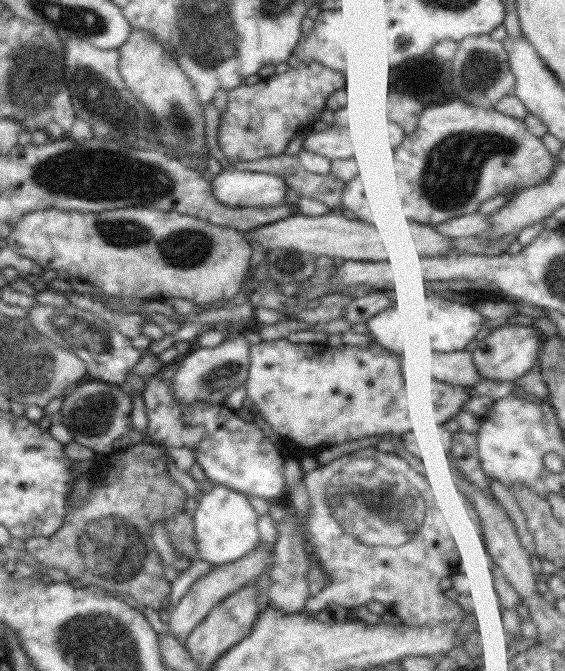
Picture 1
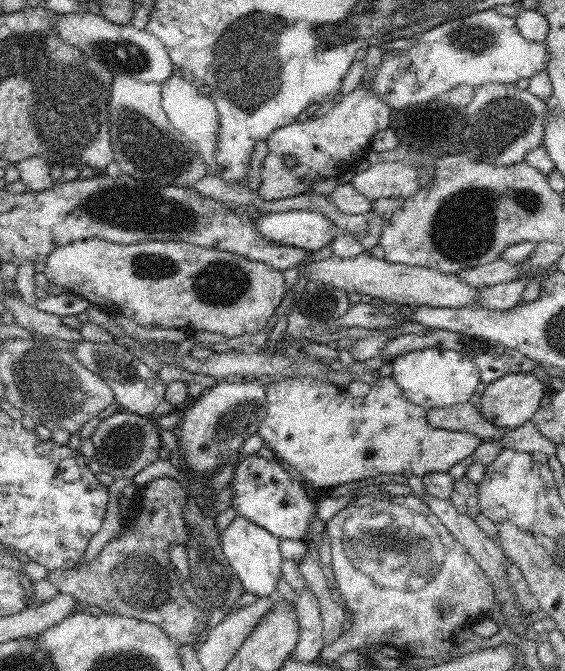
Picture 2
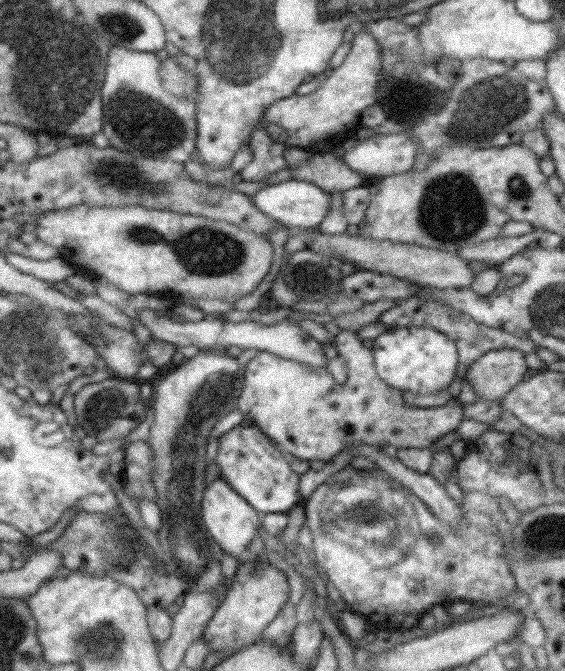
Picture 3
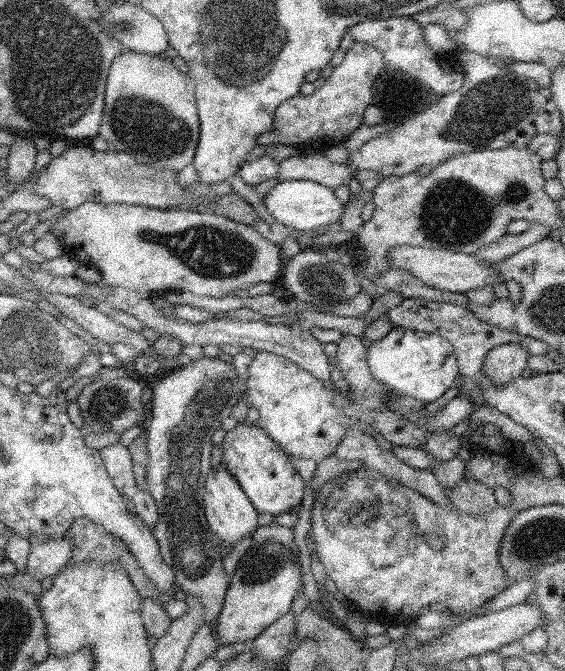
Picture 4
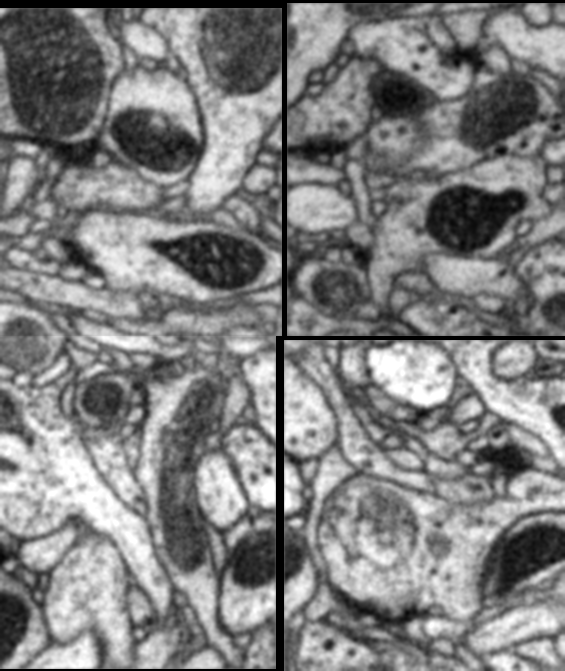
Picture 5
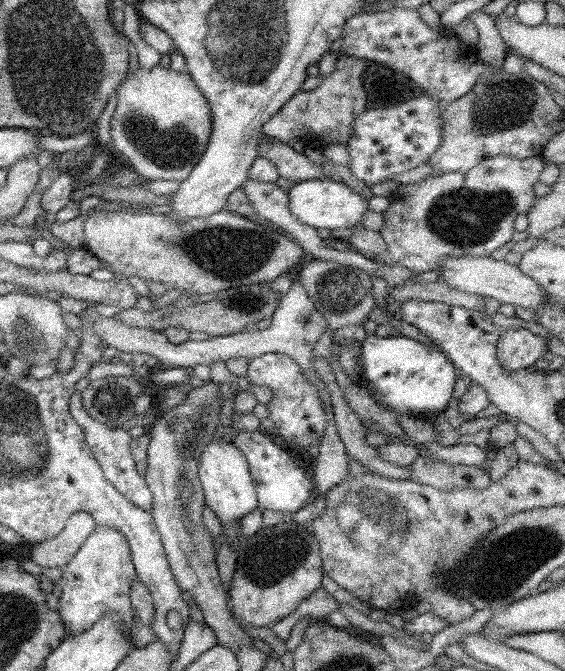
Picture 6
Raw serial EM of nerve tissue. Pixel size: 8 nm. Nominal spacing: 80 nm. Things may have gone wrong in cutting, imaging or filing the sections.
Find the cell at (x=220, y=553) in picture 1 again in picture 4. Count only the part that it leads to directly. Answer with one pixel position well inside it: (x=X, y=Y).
(x=230, y=516)

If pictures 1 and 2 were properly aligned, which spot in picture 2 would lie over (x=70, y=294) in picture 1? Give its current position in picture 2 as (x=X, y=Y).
(x=102, y=326)

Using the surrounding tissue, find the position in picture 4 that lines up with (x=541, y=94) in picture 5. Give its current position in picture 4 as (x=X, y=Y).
(x=537, y=91)

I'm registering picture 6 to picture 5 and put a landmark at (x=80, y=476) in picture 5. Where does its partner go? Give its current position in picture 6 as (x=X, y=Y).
(x=87, y=479)

